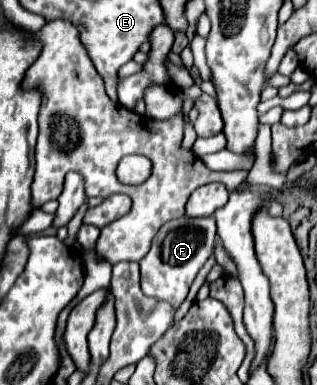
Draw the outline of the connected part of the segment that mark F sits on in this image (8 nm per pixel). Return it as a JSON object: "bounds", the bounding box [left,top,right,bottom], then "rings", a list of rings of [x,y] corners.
{"bounds":[140,215,216,309],"rings":[[[184,215],[180,219],[174,219],[162,225],[160,231],[154,235],[152,249],[144,259],[140,259],[142,293],[158,301],[166,301],[168,305],[178,309],[188,297],[188,291],[196,273],[214,251],[214,241],[216,241],[216,223],[212,221],[212,217]]]}

